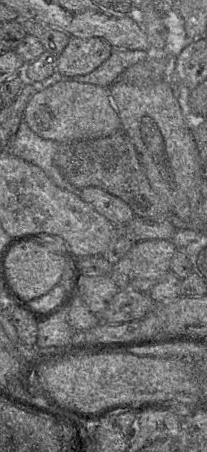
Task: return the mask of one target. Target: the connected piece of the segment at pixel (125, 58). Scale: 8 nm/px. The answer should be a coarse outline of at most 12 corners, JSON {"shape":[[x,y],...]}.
{"shape":[[113,49],[110,57],[86,75],[68,80],[108,88],[150,51]]}

